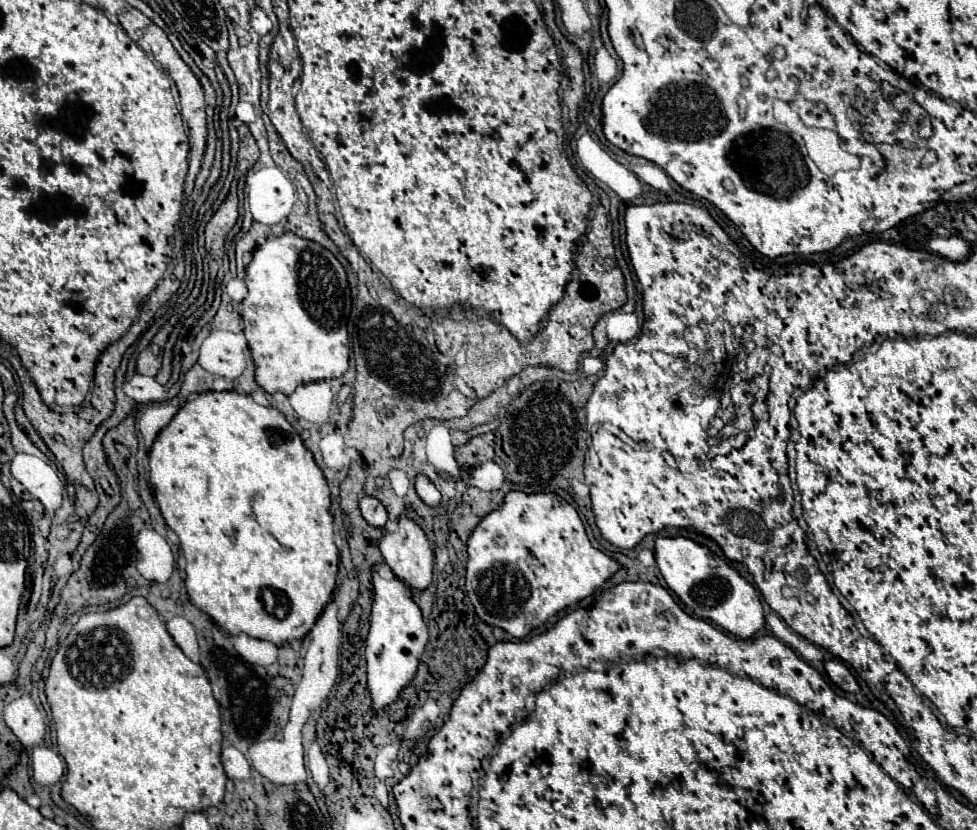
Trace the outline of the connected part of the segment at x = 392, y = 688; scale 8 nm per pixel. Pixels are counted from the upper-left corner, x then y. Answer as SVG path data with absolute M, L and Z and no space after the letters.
M381 563L373 565L373 611L371 611L371 629L367 635L365 659L367 659L367 685L373 697L373 709L379 713L391 705L399 691L413 679L421 653L429 639L429 629L423 621L423 613L413 599L411 587L399 579L383 579L379 575Z

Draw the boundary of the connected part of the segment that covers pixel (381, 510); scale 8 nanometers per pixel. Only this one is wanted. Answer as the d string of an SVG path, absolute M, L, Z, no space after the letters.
M363 495L359 501L365 521L373 527L383 527L387 523L387 509L375 495Z

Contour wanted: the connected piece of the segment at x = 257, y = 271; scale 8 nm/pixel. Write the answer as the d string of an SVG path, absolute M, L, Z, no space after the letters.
M283 233L279 237L267 237L265 245L261 245L259 249L253 251L253 259L251 263L247 265L247 275L245 275L245 283L247 283L247 297L243 299L243 325L245 325L245 337L249 341L249 351L251 351L251 357L255 361L255 381L267 391L267 393L285 393L285 395L291 395L299 385L303 383L311 383L311 381L321 381L321 379L335 379L335 377L341 377L347 367L349 367L349 347L345 345L347 339L347 319L349 319L349 309L351 307L351 291L349 291L349 283L347 283L347 275L345 275L345 269L343 265L327 251L323 249L321 245L315 245L313 241L307 241L307 239L301 239L301 237L295 237L293 233Z

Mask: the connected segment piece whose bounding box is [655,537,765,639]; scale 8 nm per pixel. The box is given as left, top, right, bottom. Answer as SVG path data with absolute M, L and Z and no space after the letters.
M657 537L655 559L667 585L697 617L711 619L741 639L749 639L765 625L763 605L755 587L739 575L725 557L715 555L703 543L687 537Z

